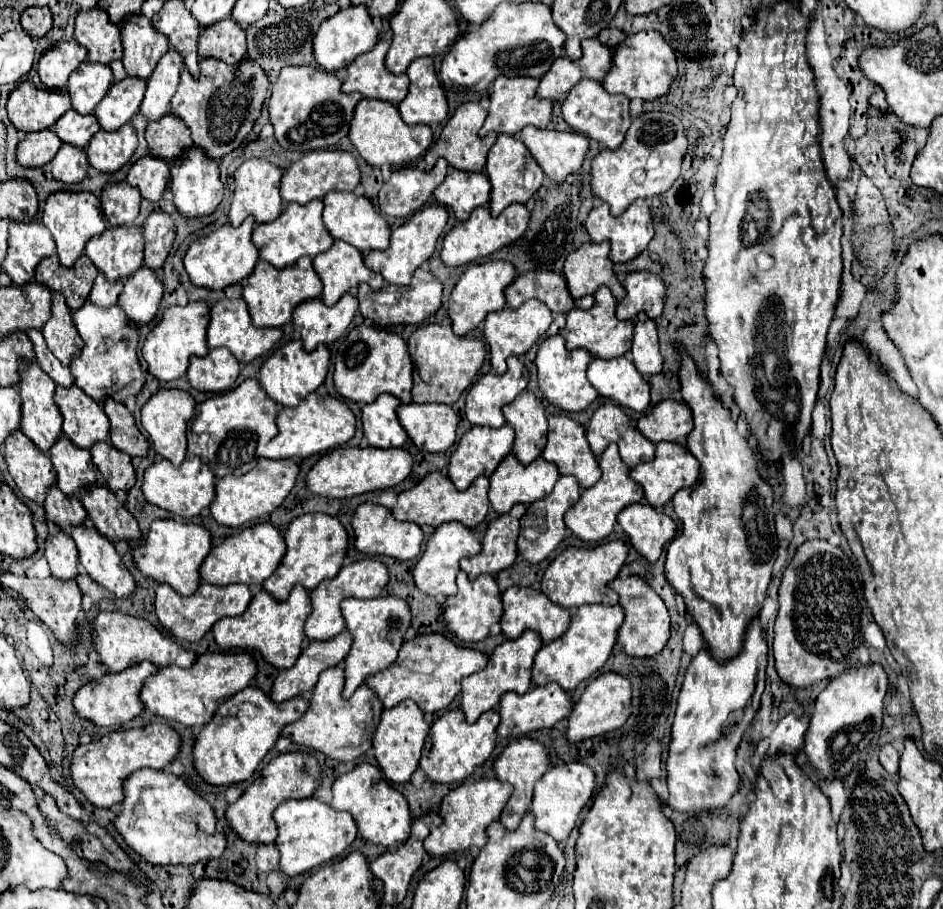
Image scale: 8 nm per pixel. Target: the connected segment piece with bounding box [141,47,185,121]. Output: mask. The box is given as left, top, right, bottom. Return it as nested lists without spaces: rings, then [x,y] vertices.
[[[173,47],[157,63],[155,71],[147,79],[145,99],[141,103],[141,113],[149,121],[161,119],[165,113],[169,113],[169,101],[177,91],[177,83],[183,67],[185,67],[183,57],[177,51],[173,51]]]

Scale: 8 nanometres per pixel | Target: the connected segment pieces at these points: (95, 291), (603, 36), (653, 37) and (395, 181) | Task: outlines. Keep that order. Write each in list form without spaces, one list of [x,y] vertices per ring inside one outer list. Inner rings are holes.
[[[101,271],[93,283],[91,295],[89,299],[93,299],[93,303],[97,305],[115,305],[117,297],[123,291],[123,281],[109,281]]]
[[[607,27],[607,29],[603,29],[603,31],[597,35],[597,39],[599,39],[605,47],[613,49],[613,47],[617,47],[617,45],[625,39],[625,33],[619,31],[619,29],[615,29],[615,27]]]
[[[639,31],[629,35],[613,53],[613,63],[603,79],[603,87],[607,93],[621,93],[629,99],[657,99],[669,91],[671,81],[678,75],[676,53],[669,43],[657,31]]]
[[[439,159],[435,167],[425,173],[417,167],[403,167],[391,173],[391,179],[379,191],[379,209],[383,215],[407,217],[421,209],[435,187],[447,175],[447,161]]]

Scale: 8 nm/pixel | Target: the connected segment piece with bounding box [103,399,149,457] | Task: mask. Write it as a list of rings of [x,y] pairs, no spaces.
[[[105,399],[103,411],[111,423],[109,443],[127,455],[137,455],[137,457],[147,455],[149,443],[145,435],[137,429],[135,419],[127,411],[127,407],[123,403],[117,403],[115,399]]]

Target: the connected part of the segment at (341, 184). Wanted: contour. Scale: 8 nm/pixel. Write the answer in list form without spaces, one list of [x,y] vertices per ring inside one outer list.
[[[315,151],[307,153],[299,161],[295,161],[281,177],[281,199],[285,203],[305,205],[313,199],[323,199],[329,191],[353,191],[359,183],[357,161],[347,151]]]

